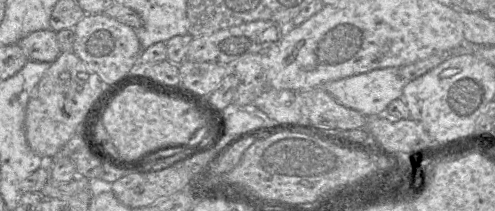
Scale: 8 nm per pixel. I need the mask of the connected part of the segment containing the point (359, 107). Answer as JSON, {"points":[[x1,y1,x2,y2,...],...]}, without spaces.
{"points":[[389,67,328,82,318,87,325,89,344,107,356,110,366,117,378,117,384,114,393,100,402,98,404,86,404,81,398,76,398,68]]}

